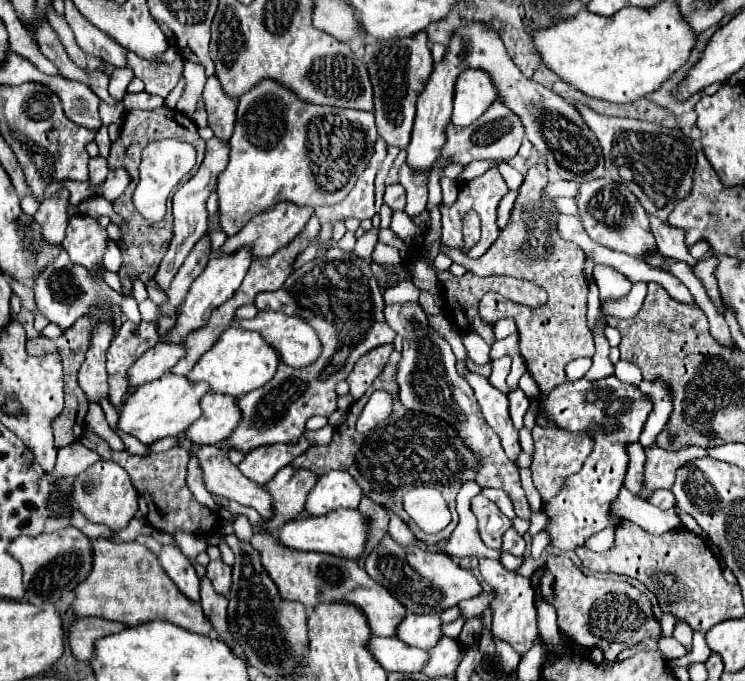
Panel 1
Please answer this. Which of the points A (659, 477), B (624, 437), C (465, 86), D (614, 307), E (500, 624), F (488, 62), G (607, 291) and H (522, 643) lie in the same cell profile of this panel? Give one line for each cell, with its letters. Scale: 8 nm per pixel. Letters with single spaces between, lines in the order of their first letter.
A
B
C
D
E H
F
G

